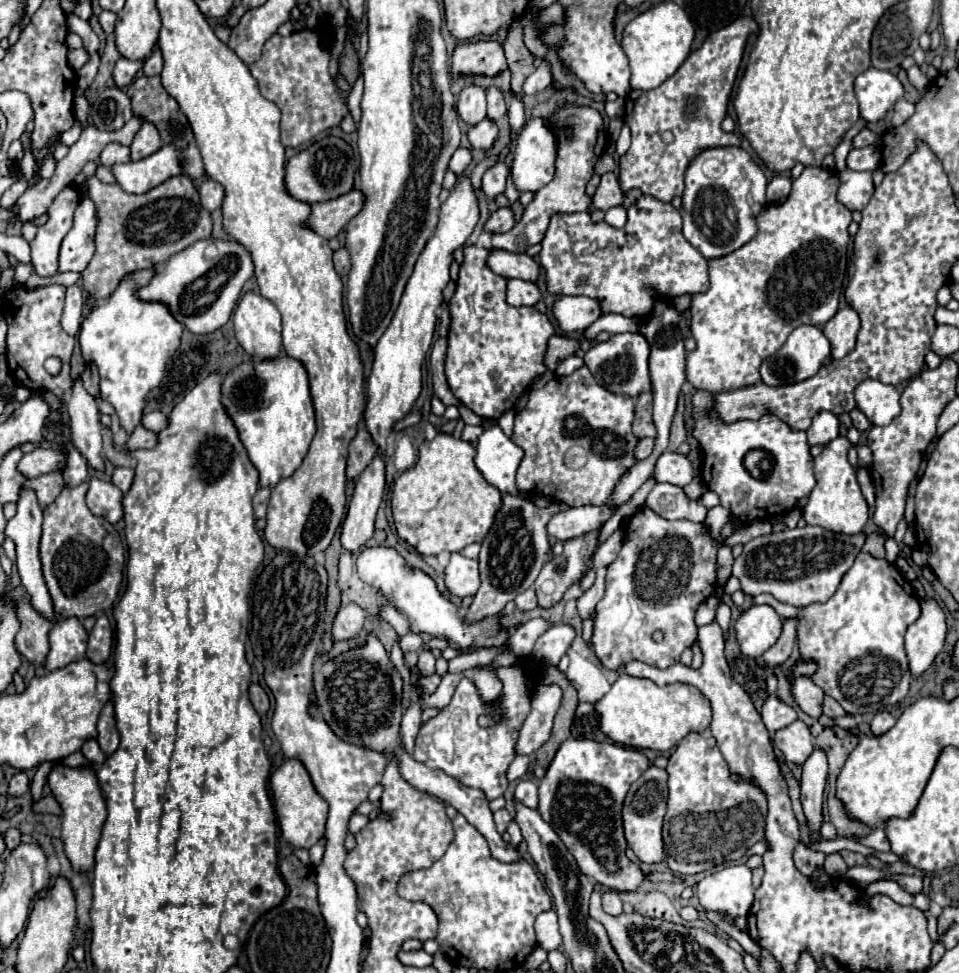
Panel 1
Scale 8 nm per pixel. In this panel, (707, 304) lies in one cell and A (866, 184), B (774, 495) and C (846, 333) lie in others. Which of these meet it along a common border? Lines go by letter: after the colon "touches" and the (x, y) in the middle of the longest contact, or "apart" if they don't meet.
A: touches (836, 194)
B: touches (705, 390)
C: touches (829, 319)

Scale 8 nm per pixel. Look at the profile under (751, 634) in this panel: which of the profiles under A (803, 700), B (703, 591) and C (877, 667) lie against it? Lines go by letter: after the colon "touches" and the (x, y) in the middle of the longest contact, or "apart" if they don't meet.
A: apart
B: apart
C: touches (771, 607)

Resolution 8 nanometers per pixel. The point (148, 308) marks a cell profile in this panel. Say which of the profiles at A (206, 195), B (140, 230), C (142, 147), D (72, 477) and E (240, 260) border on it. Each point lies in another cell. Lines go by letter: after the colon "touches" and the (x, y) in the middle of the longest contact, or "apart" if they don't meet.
A: apart
B: touches (123, 277)
C: apart
D: apart
E: touches (159, 301)

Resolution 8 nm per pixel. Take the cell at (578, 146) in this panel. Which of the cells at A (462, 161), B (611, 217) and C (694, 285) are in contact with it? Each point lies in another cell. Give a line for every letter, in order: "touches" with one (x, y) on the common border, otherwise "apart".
A: apart
B: apart
C: touches (559, 212)

